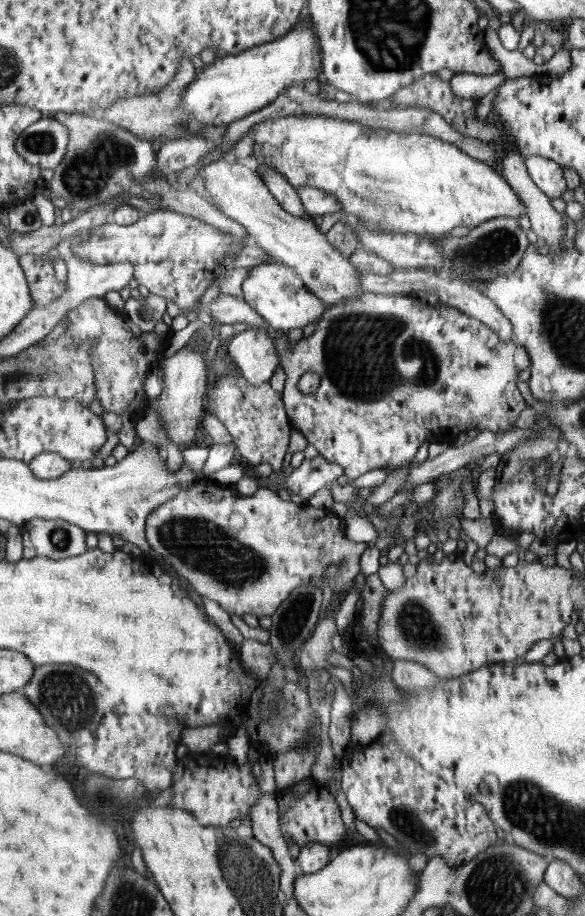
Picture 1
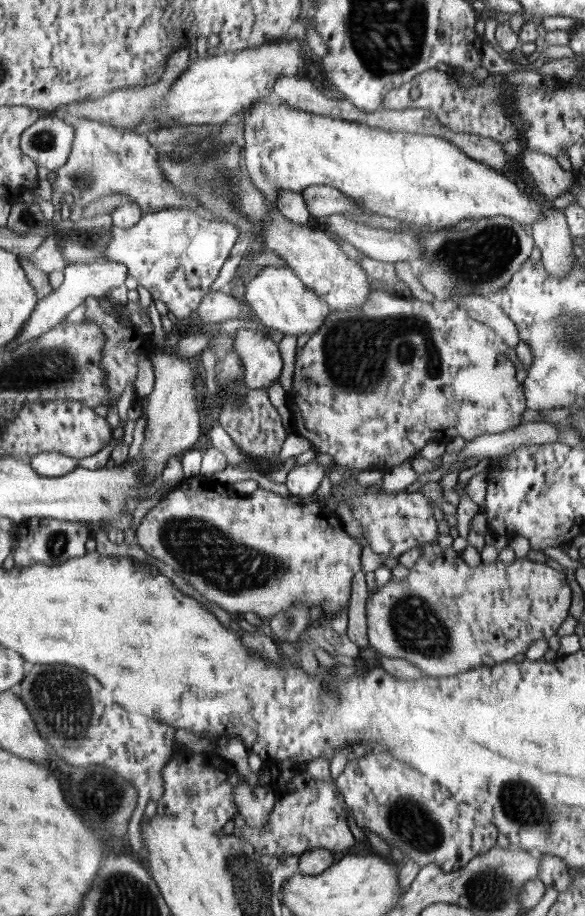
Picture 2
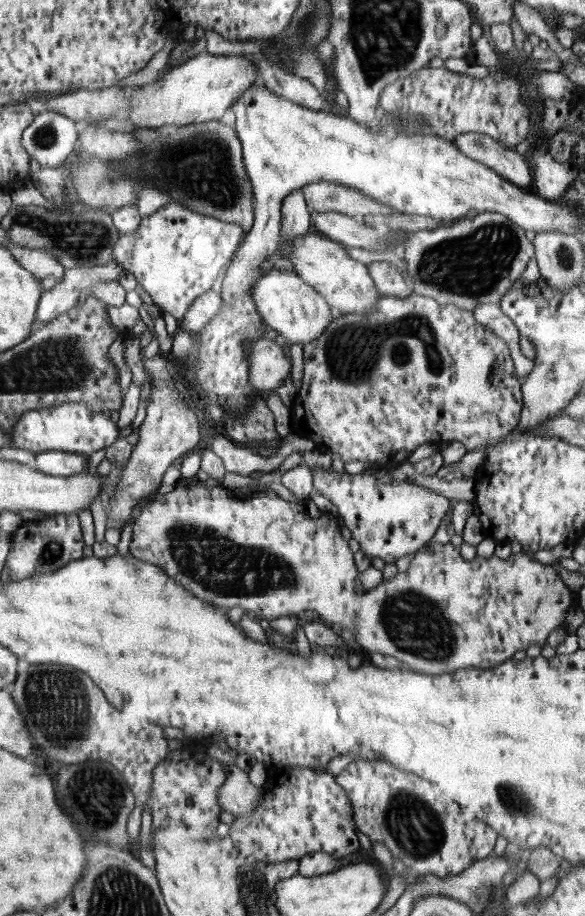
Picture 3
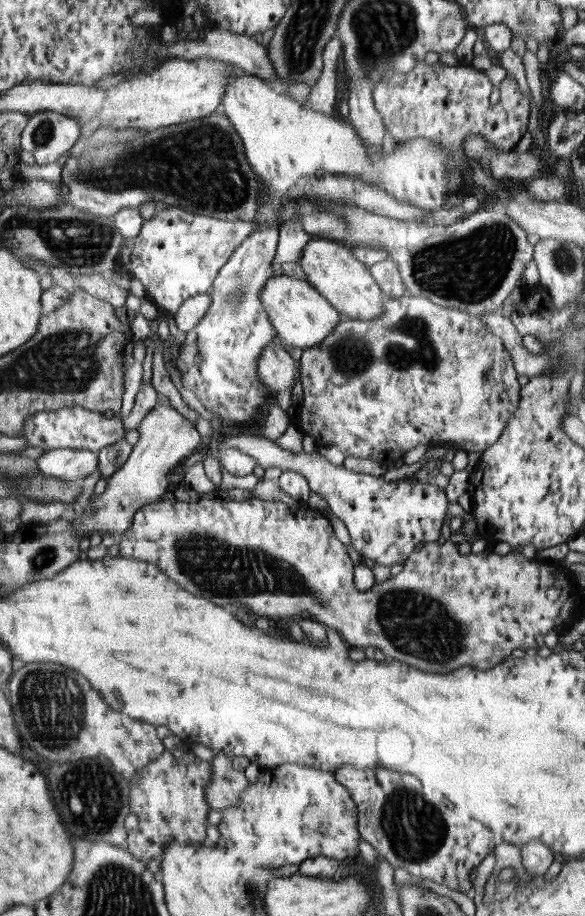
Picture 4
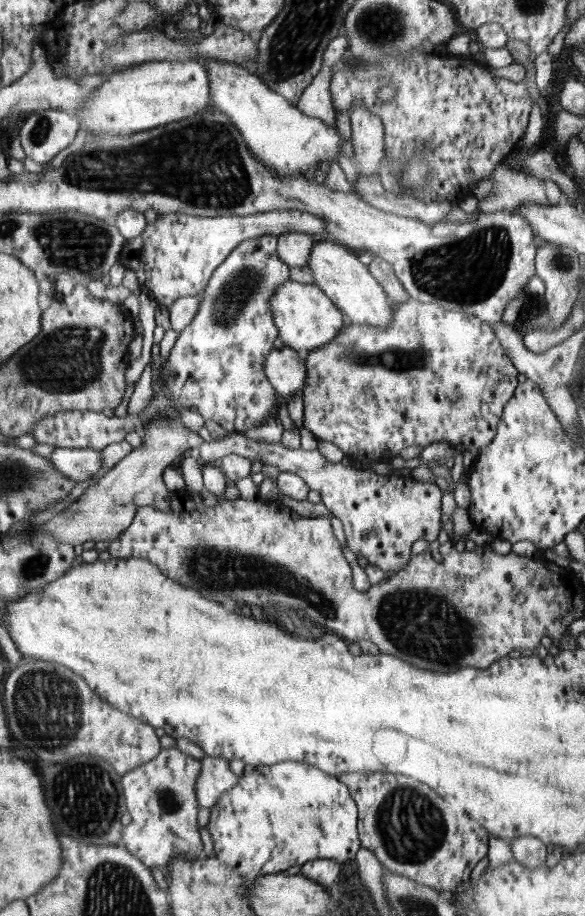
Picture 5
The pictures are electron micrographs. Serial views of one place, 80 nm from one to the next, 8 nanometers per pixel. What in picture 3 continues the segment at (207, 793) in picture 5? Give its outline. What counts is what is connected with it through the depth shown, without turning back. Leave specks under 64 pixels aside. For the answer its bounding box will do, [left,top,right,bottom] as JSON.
[219,764,258,814]

